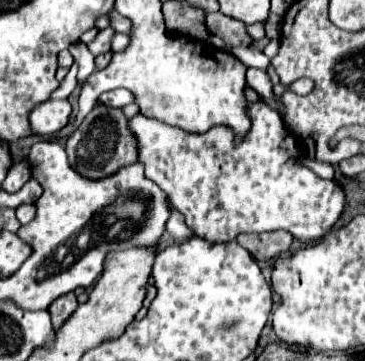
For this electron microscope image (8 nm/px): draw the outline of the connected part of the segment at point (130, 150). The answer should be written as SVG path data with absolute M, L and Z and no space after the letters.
M95 105L83 123L67 139L67 157L79 173L85 177L107 177L127 163L135 163L139 157L139 143L135 133L129 129L129 119L121 109L107 109Z

